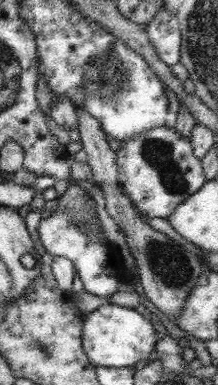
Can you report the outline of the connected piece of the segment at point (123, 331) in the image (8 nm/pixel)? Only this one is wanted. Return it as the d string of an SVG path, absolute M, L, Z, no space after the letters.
M104 303L97 309L87 313L83 325L83 344L86 357L94 366L105 368L124 368L136 366L136 362L146 360L148 354L154 350L156 334L148 320L144 320L138 312L130 307Z

